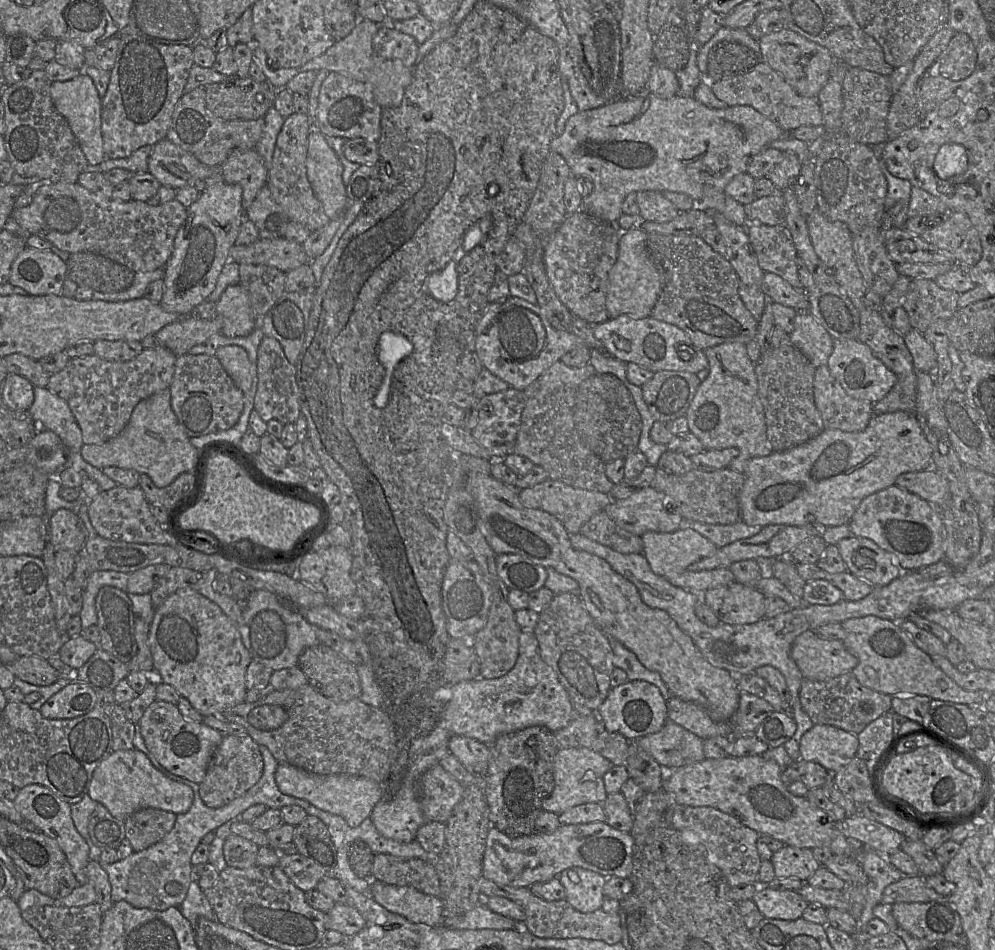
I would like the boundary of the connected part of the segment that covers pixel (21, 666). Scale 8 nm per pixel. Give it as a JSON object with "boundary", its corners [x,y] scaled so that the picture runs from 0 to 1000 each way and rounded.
{"boundary":[[[22,691],[5,701],[16,714],[37,722],[48,722],[62,714],[46,694],[36,691]]]}

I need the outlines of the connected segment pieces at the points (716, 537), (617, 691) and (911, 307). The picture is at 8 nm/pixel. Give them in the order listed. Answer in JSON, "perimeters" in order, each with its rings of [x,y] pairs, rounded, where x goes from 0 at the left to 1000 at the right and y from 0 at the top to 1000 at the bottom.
{"perimeters":[[[[690,547],[684,549],[684,556],[694,556],[704,561],[722,577],[728,576],[739,569],[754,566],[762,562],[765,554],[754,554],[748,548],[743,548],[734,553],[710,552],[702,548]]],[[[643,716],[630,717],[614,724],[599,751],[612,772],[622,772],[631,779],[640,779],[660,772],[671,758],[670,738],[663,726],[658,721]]],[[[918,294],[910,312],[909,324],[916,343],[929,351],[942,336],[957,335],[963,327],[965,309],[946,303],[940,296]]]]}

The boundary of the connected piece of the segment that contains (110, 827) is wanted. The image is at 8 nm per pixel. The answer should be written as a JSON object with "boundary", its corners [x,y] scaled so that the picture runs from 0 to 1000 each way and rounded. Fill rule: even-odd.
{"boundary":[[[96,846],[88,866],[93,888],[101,894],[115,894],[126,883],[125,865],[113,859],[103,846]]]}

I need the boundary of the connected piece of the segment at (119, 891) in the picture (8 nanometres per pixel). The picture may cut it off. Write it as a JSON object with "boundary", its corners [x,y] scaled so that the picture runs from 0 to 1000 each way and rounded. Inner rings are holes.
{"boundary":[[[261,784],[260,789],[265,802],[264,815],[260,822],[243,838],[220,851],[211,851],[205,846],[199,834],[200,825],[176,815],[173,818],[168,817],[193,829],[194,846],[187,856],[178,857],[173,874],[157,888],[143,896],[134,897],[128,903],[115,908],[99,907],[109,920],[114,949],[127,948],[137,956],[157,959],[178,955],[182,962],[192,971],[194,977],[200,966],[217,968],[212,952],[201,933],[195,927],[195,912],[192,907],[193,900],[204,881],[210,876],[215,876],[225,866],[240,862],[242,857],[253,847],[265,846],[269,851],[281,852],[281,848],[278,848],[280,845],[298,845],[294,838],[284,836],[277,825],[276,813],[281,803],[268,786]]]}

